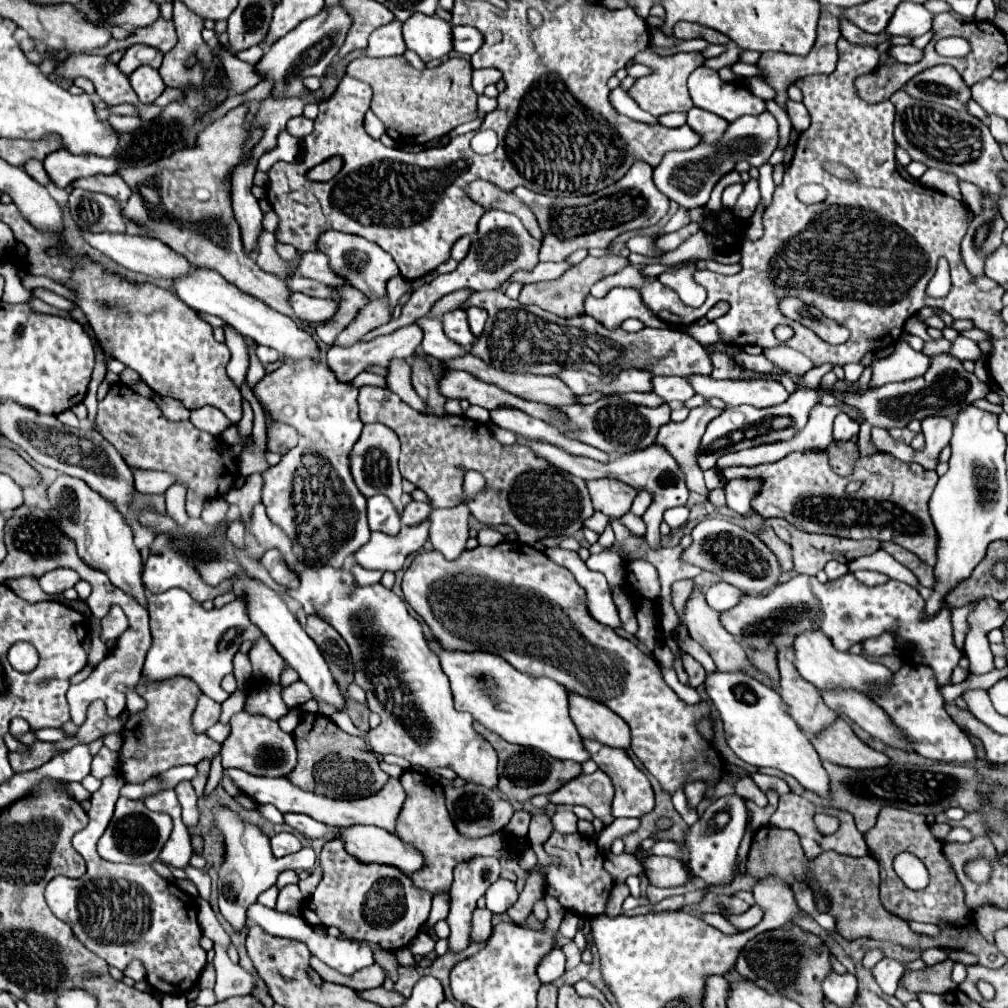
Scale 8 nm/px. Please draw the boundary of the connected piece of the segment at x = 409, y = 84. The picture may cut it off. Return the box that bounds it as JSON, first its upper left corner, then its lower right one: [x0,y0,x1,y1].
[346,56,478,144]

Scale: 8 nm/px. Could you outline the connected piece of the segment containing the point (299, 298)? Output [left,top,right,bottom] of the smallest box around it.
[288,292,336,322]

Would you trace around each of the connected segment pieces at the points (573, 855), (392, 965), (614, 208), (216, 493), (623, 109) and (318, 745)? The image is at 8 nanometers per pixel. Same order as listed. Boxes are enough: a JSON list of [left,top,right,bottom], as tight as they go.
[[546,832,612,916],[374,950,398,982],[514,162,668,262],[96,382,238,516],[608,88,658,124],[286,712,390,800]]

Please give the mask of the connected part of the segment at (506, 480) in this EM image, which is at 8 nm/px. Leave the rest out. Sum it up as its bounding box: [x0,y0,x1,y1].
[358,386,594,542]

